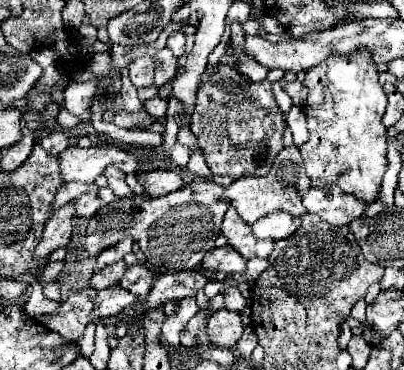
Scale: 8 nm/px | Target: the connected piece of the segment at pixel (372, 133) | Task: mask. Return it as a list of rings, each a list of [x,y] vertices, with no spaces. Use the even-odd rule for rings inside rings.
[[[357,51],[347,57],[333,55],[327,57],[317,67],[307,69],[303,85],[309,89],[309,97],[305,101],[305,115],[309,127],[309,141],[303,143],[301,157],[311,179],[311,187],[331,189],[337,185],[343,193],[363,199],[365,203],[373,203],[381,189],[381,177],[387,169],[387,127],[383,125],[383,113],[387,107],[387,95],[383,93],[379,81],[377,67],[367,51]]]

